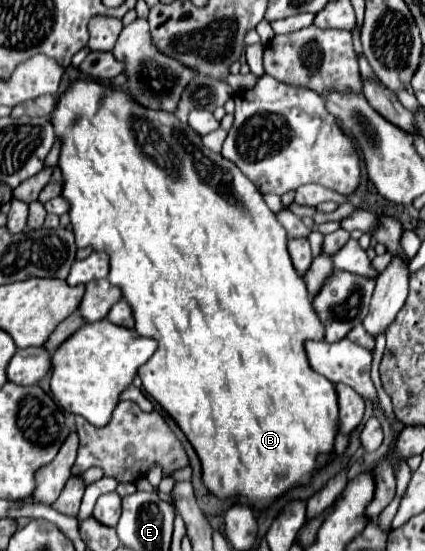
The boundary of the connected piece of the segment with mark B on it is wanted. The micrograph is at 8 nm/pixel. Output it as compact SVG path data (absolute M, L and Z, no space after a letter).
M74 80L66 92L60 94L52 114L48 116L52 120L52 126L56 130L56 140L60 140L60 158L58 168L64 176L62 192L60 196L68 200L70 204L70 224L76 236L76 246L86 248L92 246L96 252L106 252L110 256L110 274L108 280L114 286L122 288L124 298L134 310L136 318L136 332L140 336L148 336L158 340L158 350L146 362L140 366L138 376L142 380L144 390L160 402L160 406L178 422L190 444L200 456L202 462L202 480L204 486L216 494L218 498L228 496L246 496L250 504L254 506L268 506L276 496L284 494L294 484L306 484L316 472L316 454L330 452L334 446L336 436L336 422L338 422L338 402L336 402L336 390L334 384L316 374L306 358L304 342L308 338L318 340L324 338L324 328L312 310L312 302L308 298L308 290L304 286L304 280L296 274L292 260L286 250L286 230L280 222L276 222L276 216L272 210L268 210L262 194L228 162L222 154L208 150L202 144L202 138L190 130L188 124L180 122L176 114L168 114L166 110L148 110L140 106L126 90L106 86L100 82L88 82L88 80Z

